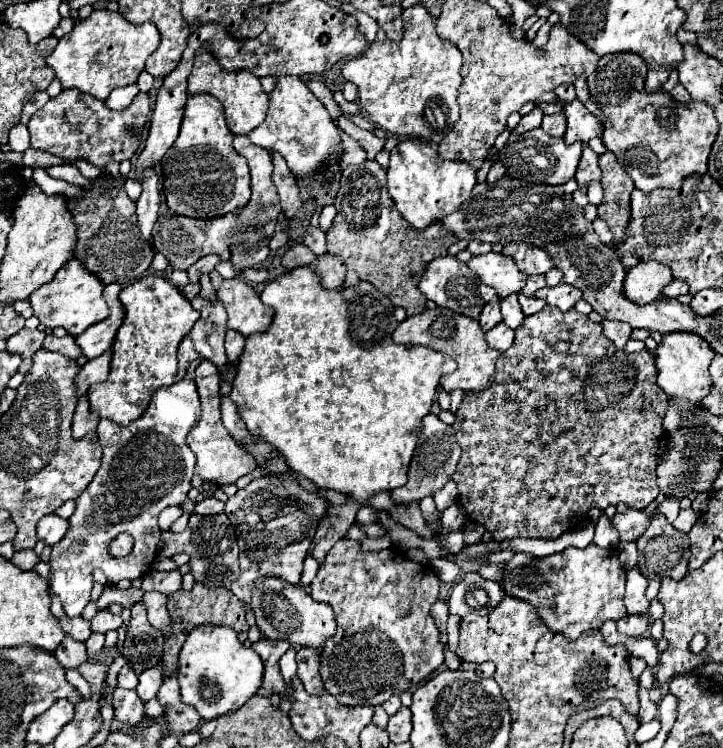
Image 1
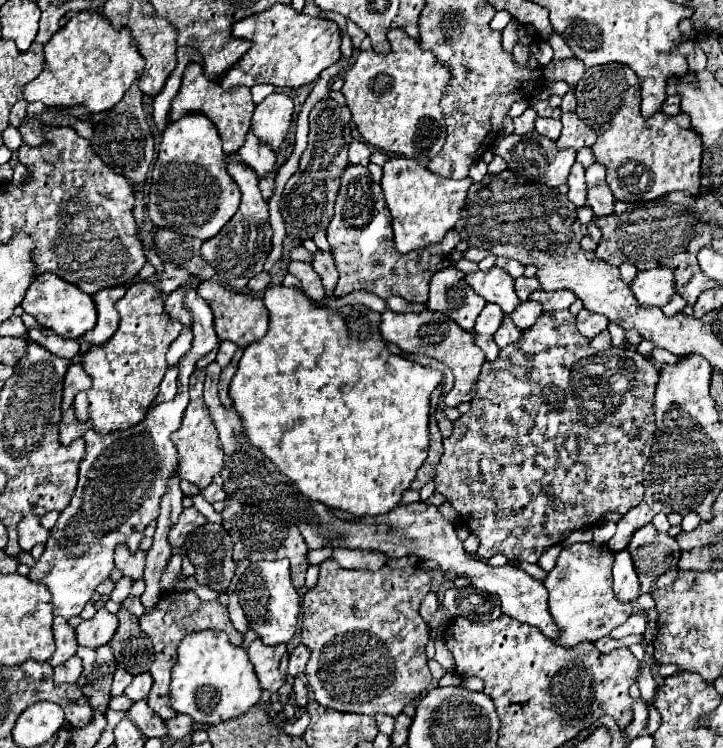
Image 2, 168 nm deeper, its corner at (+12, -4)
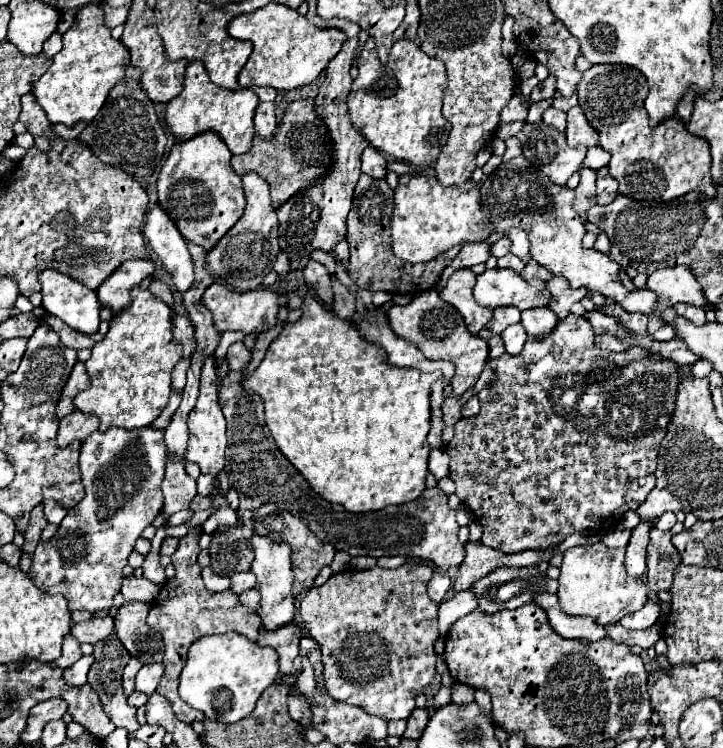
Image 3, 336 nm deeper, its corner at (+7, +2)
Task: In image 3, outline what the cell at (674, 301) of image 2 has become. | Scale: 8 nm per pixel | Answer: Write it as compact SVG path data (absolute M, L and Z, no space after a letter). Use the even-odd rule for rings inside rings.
M681 304L681 306L673 306L673 308L675 308L677 316L687 318L687 320L689 320L689 322L693 322L695 326L703 326L703 324L707 322L705 312L703 312L701 308L697 308L697 306L685 306L685 304Z

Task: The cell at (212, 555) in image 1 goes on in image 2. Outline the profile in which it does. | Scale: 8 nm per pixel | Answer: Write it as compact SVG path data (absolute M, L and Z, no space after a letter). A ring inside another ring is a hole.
M202 524L186 536L186 556L196 566L196 582L216 592L230 586L236 566L232 564L232 540L220 524Z

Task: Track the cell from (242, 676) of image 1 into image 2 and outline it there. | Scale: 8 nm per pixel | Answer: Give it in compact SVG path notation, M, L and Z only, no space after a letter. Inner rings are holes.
M200 630L180 640L170 684L170 700L176 712L192 716L200 726L210 726L244 714L260 700L260 694L262 688L246 650L232 646L224 632Z

